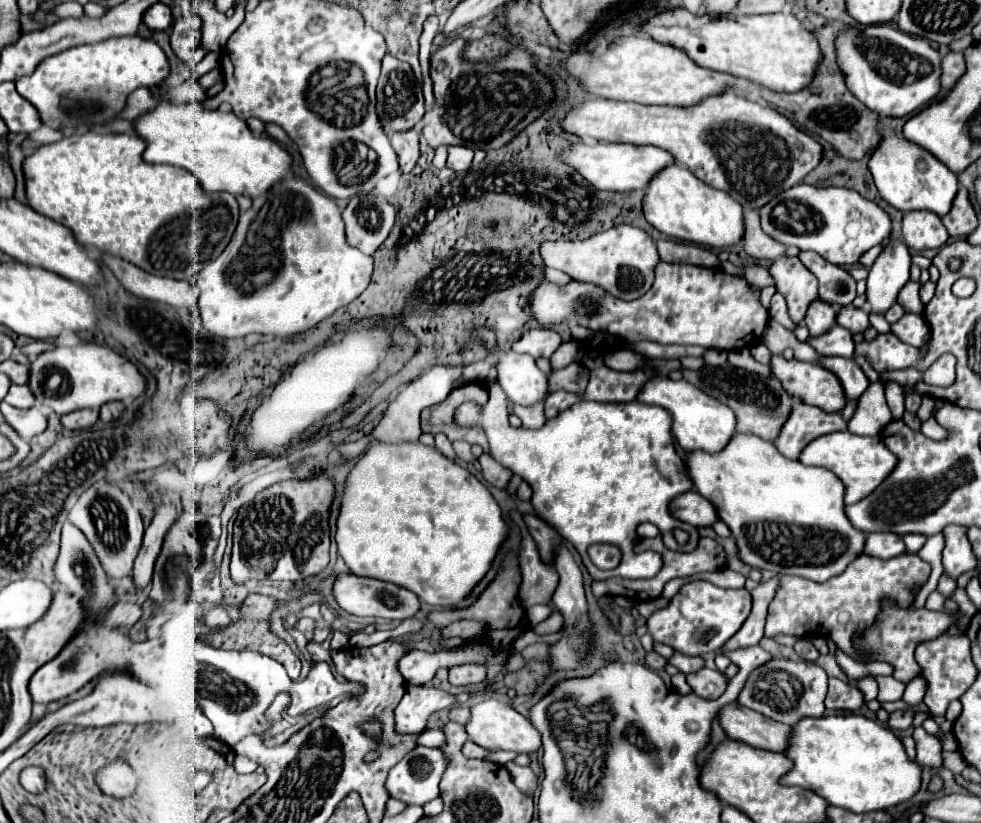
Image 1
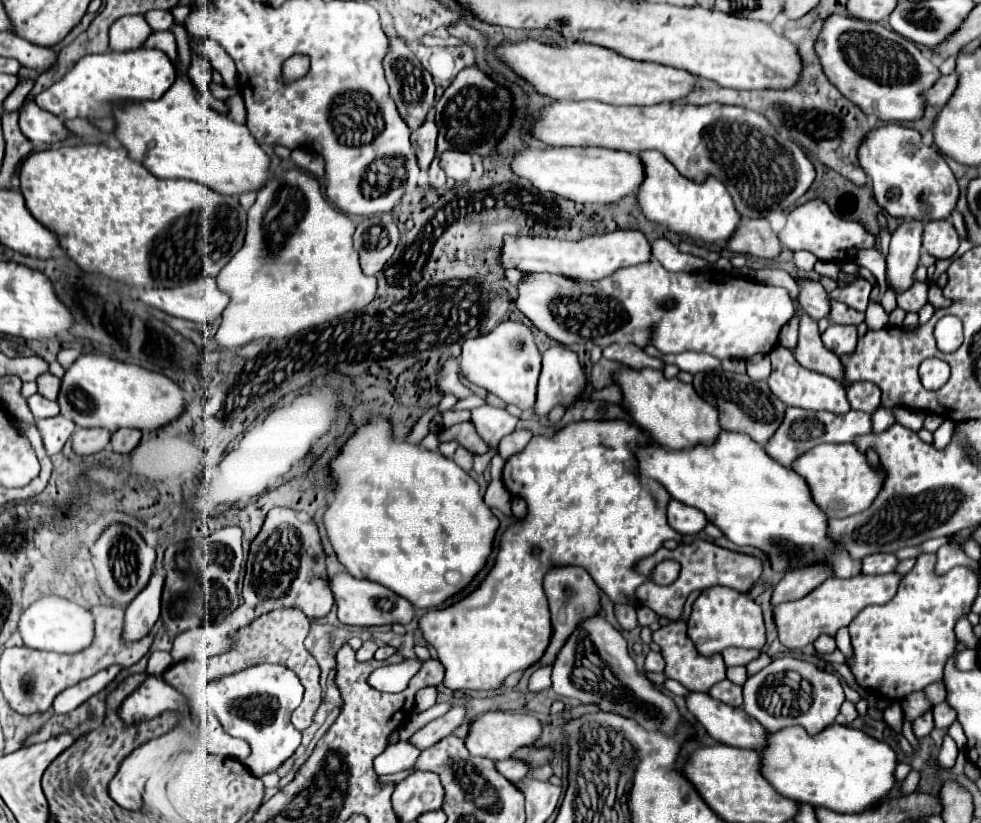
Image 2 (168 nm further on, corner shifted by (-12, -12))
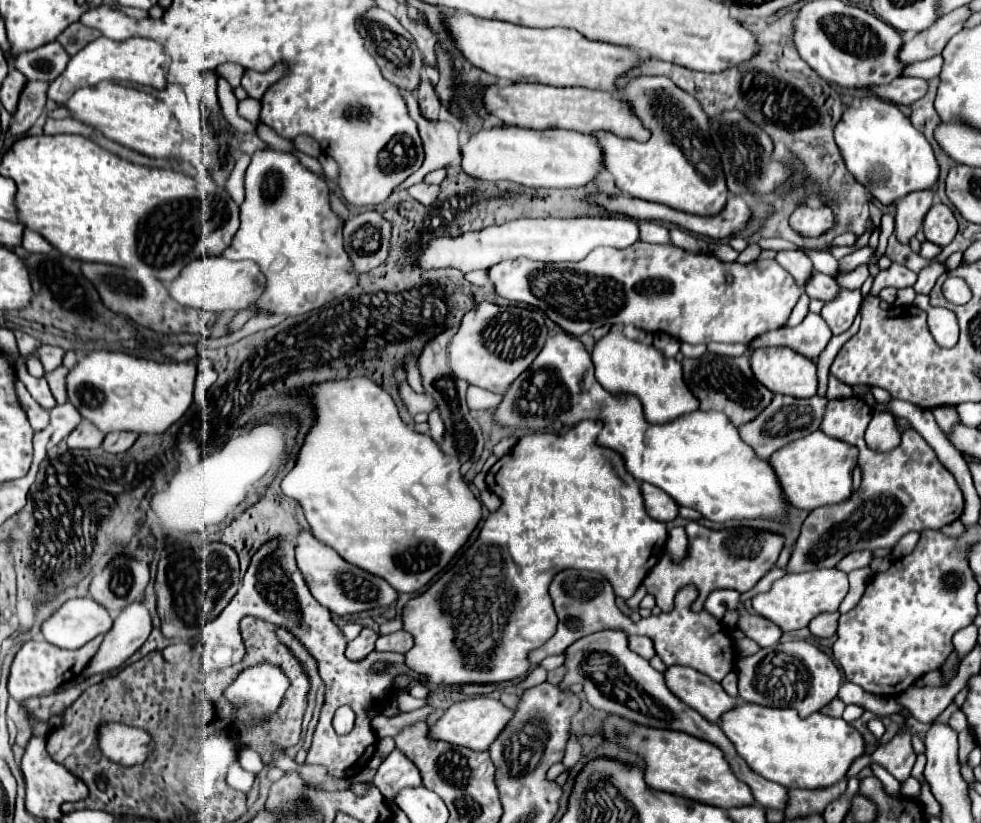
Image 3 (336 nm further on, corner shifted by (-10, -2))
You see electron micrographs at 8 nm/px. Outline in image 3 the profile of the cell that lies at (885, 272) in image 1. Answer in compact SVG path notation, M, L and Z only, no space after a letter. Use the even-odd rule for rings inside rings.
M918 191L898 201L896 209L896 237L902 243L908 243L910 237L922 227L922 221L934 201L934 191Z

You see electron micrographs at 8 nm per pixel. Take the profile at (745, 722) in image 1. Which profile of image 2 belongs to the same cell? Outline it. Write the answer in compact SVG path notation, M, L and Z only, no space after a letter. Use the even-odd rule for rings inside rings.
M690 693L686 697L686 705L688 705L688 711L694 715L694 719L716 741L720 741L724 745L730 745L730 747L754 749L754 751L760 751L760 753L766 749L766 745L768 745L768 731L758 721L754 721L750 715L746 715L740 707L730 707L726 703L714 701L712 697L708 697L708 693Z

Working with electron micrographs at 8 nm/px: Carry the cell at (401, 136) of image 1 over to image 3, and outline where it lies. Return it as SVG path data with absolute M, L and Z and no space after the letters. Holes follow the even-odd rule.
M420 79L420 85L416 87L416 97L420 103L420 111L426 119L430 121L438 121L438 113L440 113L440 99L432 87L432 83L428 79Z

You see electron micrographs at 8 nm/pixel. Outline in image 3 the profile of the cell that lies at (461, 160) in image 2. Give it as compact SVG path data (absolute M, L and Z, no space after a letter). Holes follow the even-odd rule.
M402 91L402 95L408 105L410 117L418 125L418 131L420 131L420 137L424 143L424 153L426 153L424 165L400 185L400 189L406 189L414 183L420 183L426 173L440 169L440 167L448 167L452 163L458 163L460 161L460 143L458 143L458 129L454 123L444 121L444 119L440 119L440 121L424 119L420 113L416 95L410 91Z

